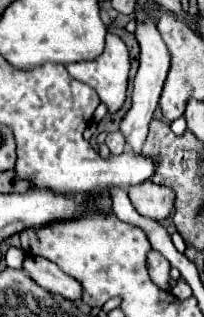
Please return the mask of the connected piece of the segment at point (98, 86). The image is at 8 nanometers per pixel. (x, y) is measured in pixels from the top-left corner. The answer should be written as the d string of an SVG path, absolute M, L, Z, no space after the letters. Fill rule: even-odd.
M108 32L106 48L98 58L76 62L66 68L72 78L92 86L110 112L116 112L118 108L122 108L126 98L130 56L120 36Z

